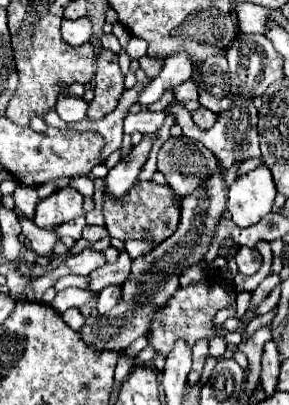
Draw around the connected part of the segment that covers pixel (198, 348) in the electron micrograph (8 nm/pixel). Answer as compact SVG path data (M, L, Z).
M200 340L194 344L194 366L192 366L192 372L188 374L188 382L198 382L200 376L202 376L202 368L204 368L204 362L206 358L210 356L208 354L208 340Z

